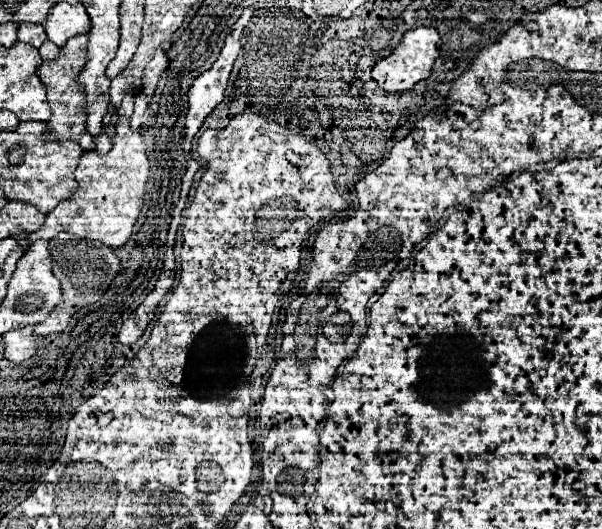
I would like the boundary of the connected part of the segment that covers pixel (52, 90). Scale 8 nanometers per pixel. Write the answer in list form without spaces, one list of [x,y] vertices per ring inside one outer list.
[[[78,34],[78,36],[72,36],[66,46],[60,48],[60,54],[58,58],[54,60],[46,60],[42,62],[42,66],[36,68],[36,74],[38,78],[42,80],[42,84],[46,86],[46,94],[48,94],[48,104],[52,108],[52,116],[50,120],[46,122],[46,130],[42,134],[42,138],[46,142],[50,140],[74,140],[78,142],[84,150],[94,150],[94,140],[92,136],[86,132],[86,112],[84,112],[84,98],[82,98],[82,90],[78,90],[78,84],[76,84],[76,76],[78,76],[78,70],[82,66],[82,62],[86,62],[86,34]]]

